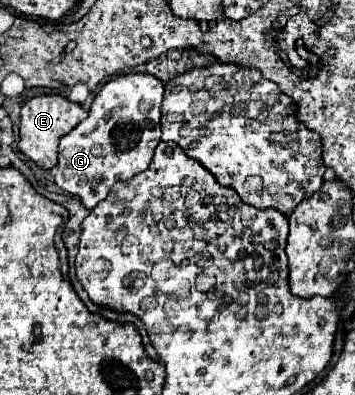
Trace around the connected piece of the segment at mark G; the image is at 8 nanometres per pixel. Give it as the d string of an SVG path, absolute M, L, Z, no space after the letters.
M130 73L110 79L100 93L94 97L88 117L74 127L68 135L60 139L60 151L58 151L58 171L54 175L54 181L58 187L62 187L66 193L72 193L82 199L84 207L94 209L100 201L106 199L114 183L128 181L136 173L148 169L154 149L160 143L160 109L164 99L164 83L156 79L150 73Z

